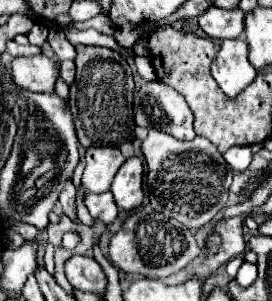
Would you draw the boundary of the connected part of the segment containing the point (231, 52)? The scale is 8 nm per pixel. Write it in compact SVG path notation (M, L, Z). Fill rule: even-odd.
M244 38L222 40L222 48L214 58L212 76L228 98L234 98L256 76L256 68L248 60L248 44Z

